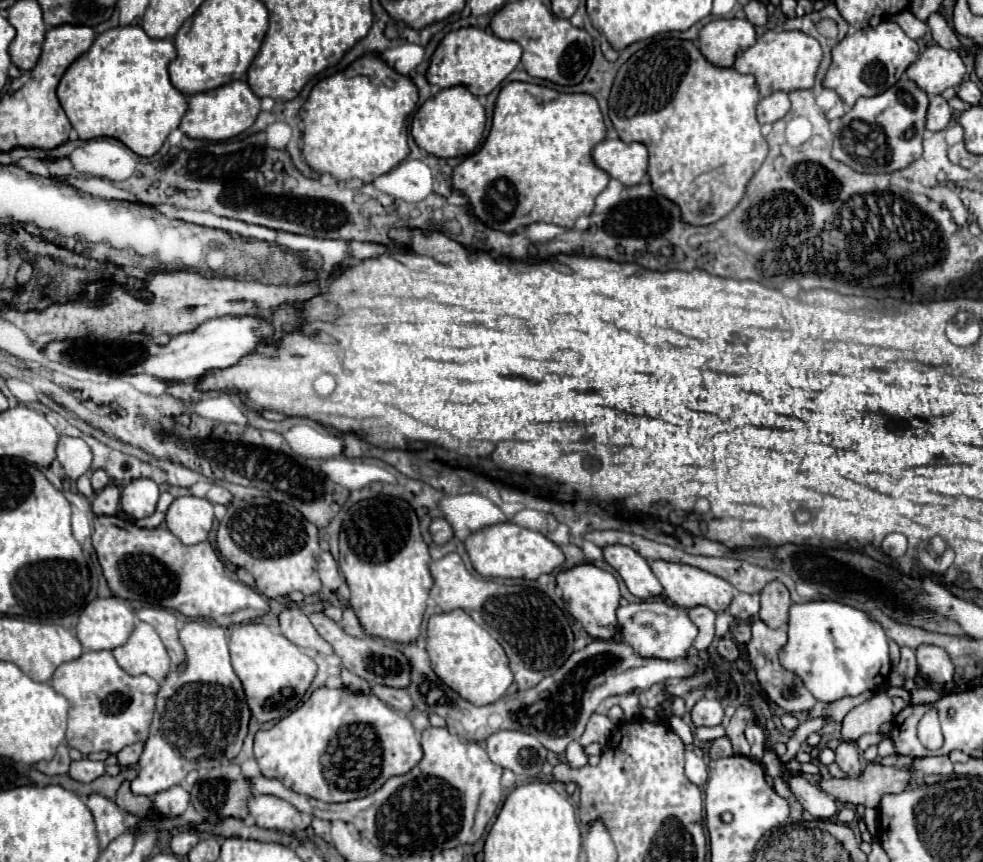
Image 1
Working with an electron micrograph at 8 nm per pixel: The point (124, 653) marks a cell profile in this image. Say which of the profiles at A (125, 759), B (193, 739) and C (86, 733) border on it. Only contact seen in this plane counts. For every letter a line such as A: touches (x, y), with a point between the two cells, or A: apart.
A: apart
B: touches (167, 675)
C: touches (132, 674)

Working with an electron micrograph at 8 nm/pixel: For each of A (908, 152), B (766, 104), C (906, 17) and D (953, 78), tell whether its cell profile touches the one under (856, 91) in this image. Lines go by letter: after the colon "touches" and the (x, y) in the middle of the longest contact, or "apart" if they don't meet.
A: touches (876, 94)
B: apart
C: touches (903, 30)
D: touches (912, 62)

